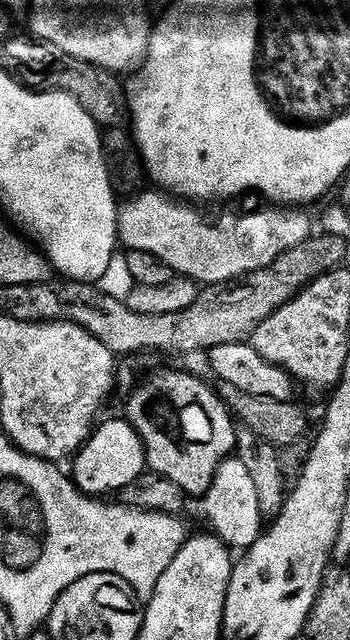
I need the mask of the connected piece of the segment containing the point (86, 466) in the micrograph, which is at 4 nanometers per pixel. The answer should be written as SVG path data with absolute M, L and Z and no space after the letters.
M102 421L89 435L89 441L72 459L71 481L86 496L105 496L101 494L109 494L112 490L114 492L126 490L146 473L145 445L130 422L120 421L105 423Z

